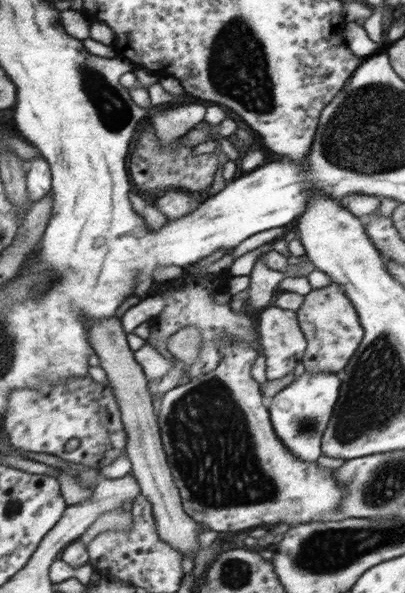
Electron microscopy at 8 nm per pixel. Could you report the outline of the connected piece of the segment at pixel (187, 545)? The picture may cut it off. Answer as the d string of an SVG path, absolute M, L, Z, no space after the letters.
M117 317L93 321L88 328L88 339L95 348L100 359L100 366L105 370L108 382L114 389L122 412L122 423L127 433L126 457L130 462L129 474L138 484L140 494L145 496L153 506L153 517L157 524L158 536L161 540L177 549L177 552L191 554L191 559L198 551L197 525L192 516L185 514L182 509L179 491L173 484L166 453L162 449L160 432L156 417L153 415L151 396L148 394L147 382L140 364L135 362L133 352L127 347L127 333L123 330Z

